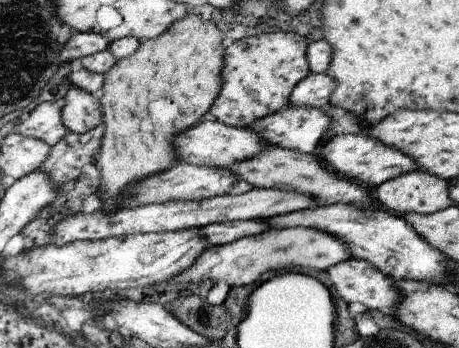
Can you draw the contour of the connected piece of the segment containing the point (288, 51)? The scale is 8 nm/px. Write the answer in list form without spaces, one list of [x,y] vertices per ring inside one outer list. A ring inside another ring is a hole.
[[[297,32],[257,34],[251,38],[235,40],[225,48],[225,64],[221,70],[221,92],[209,108],[209,114],[233,128],[247,130],[253,122],[277,114],[289,106],[293,88],[309,76],[307,40]]]

